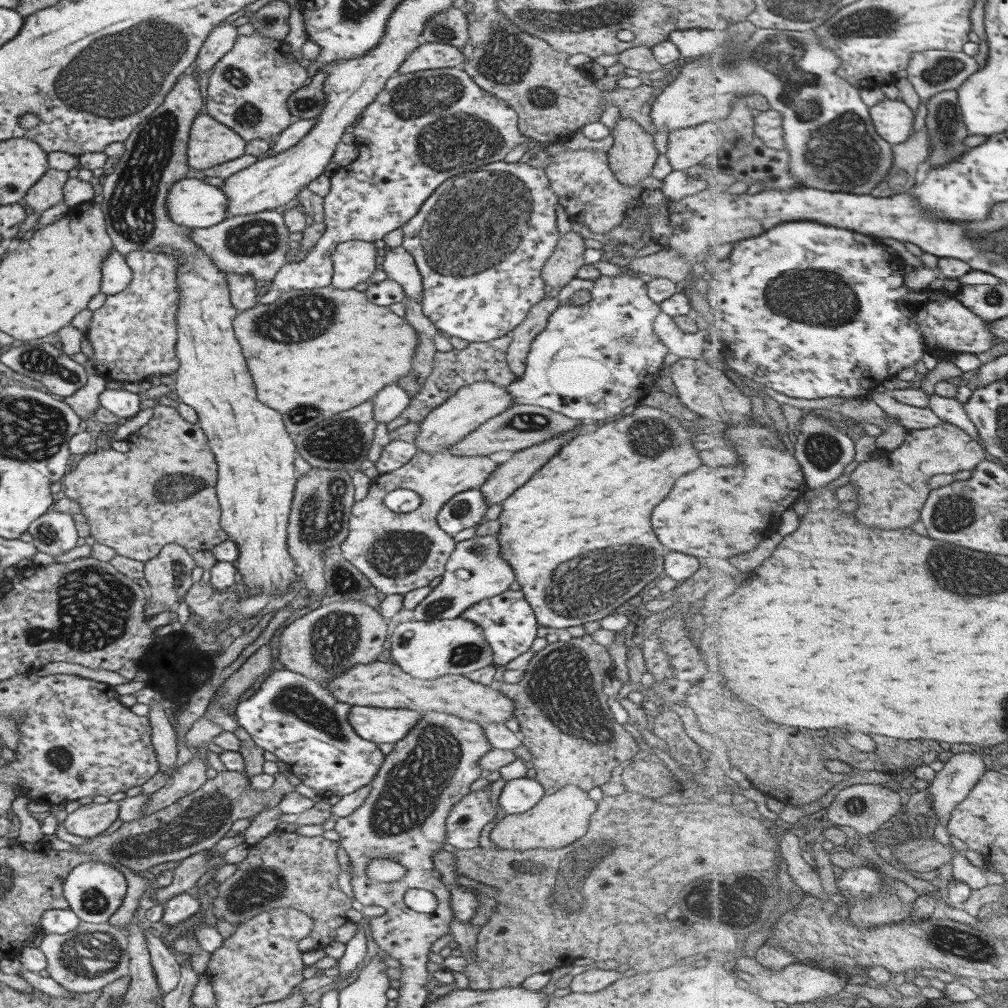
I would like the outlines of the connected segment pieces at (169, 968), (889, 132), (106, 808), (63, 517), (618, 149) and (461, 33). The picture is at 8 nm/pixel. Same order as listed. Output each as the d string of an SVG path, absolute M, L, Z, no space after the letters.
M146 924L145 937L147 938L147 948L151 955L151 965L159 984L159 988L164 993L172 992L179 983L181 977L180 965L176 961L176 956L168 950L162 940L157 937L157 933L151 926Z
M886 99L871 107L879 133L893 145L908 142L913 135L916 113L902 99Z
M109 801L107 804L80 806L68 814L64 827L70 834L80 838L92 838L108 830L119 818L119 803Z
M52 508L32 522L28 531L37 550L52 556L72 550L79 537L72 514L53 511Z
M622 116L610 134L614 143L607 152L609 167L621 183L642 191L640 181L651 176L650 171L659 155L654 135L634 119Z
M450 7L437 12L423 28L421 40L452 45L462 50L469 42L467 16L463 8Z

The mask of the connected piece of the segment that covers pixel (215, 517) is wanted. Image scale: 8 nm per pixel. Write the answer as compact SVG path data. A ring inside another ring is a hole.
M156 405L149 422L141 428L142 430L130 436L130 449L128 452L119 452L110 447L104 448L103 451L98 451L98 453L87 453L73 463L72 468L68 470L60 482L62 491L59 496L66 496L66 498L78 502L81 513L86 516L86 520L90 526L90 534L93 536L95 542L104 544L104 546L110 546L110 548L115 550L117 555L145 563L147 560L154 558L160 552L160 549L167 544L174 543L183 546L186 550L193 553L199 550L209 551L213 546L228 539L228 533L221 527L221 508L215 491L215 484L218 478L217 462L199 423L192 424L191 422L186 422L176 407Z

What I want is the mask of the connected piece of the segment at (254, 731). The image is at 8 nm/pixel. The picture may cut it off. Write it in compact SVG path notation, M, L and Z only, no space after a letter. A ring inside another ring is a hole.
M287 669L272 671L258 683L260 688L250 698L240 700L233 715L260 749L271 752L279 760L286 762L294 776L302 778L304 774L308 774L308 778L305 778L306 786L323 797L346 796L372 782L385 755L374 742L366 741L354 732L354 727L348 722L350 704L332 698L332 693L323 684Z

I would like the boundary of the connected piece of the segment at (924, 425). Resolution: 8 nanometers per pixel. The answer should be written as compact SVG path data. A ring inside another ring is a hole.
M873 391L872 396L887 414L897 418L900 423L910 430L934 428L945 422L930 407L920 408L900 402L900 400L894 398L888 392L878 393Z

